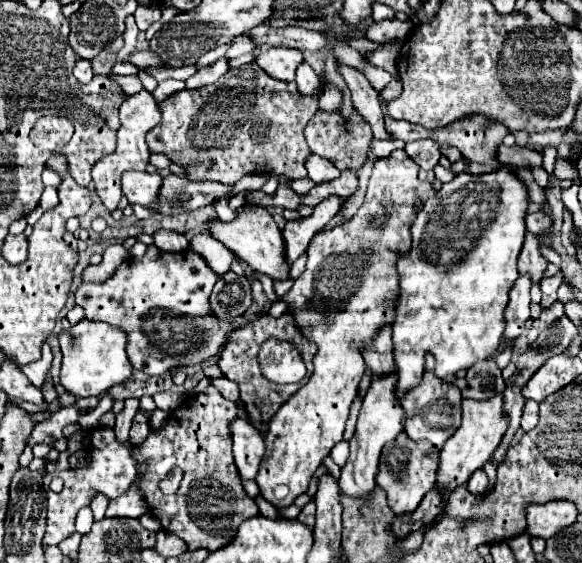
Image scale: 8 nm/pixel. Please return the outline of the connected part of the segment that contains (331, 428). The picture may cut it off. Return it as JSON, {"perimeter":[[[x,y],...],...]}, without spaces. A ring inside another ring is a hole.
{"perimeter":[[[395,150],[387,158],[379,158],[363,206],[349,222],[345,222],[345,226],[327,228],[313,236],[307,248],[305,272],[283,296],[293,308],[299,330],[305,338],[317,342],[319,352],[313,358],[315,372],[311,380],[279,408],[269,424],[267,436],[264,436],[265,455],[256,483],[259,494],[275,508],[287,508],[297,496],[307,492],[323,458],[327,458],[331,448],[341,442],[349,408],[357,396],[365,370],[361,344],[369,344],[375,332],[385,324],[391,324],[395,318],[393,306],[397,306],[399,294],[397,260],[411,248],[411,224],[415,220],[413,204],[417,198],[427,200],[435,194],[433,186],[419,180],[417,174],[419,166],[405,150]],[[335,300],[353,300],[349,302],[353,308],[321,308],[315,312],[315,304],[345,306],[345,302]]]}

